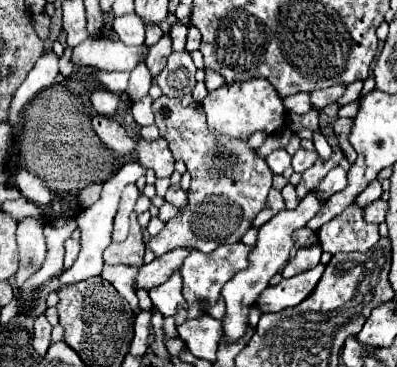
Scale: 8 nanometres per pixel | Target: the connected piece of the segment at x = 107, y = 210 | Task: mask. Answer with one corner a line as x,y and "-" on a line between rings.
129,162
129,164
125,164
115,176
111,176
111,178
103,184
99,202
95,202
91,208
87,208
85,212
79,214
77,226
81,228
81,252
79,252
79,258
75,260
75,264
73,264
69,270
63,270
63,274
59,276
61,286
75,284
75,282
81,282
81,280
87,280
87,278
91,278
91,276
99,276
99,274
101,274
101,268
103,268
103,250
111,244
113,218
115,218
115,212
117,212
117,206
119,206
119,196
121,196
123,188
125,188
127,184
137,182
137,178
141,178
141,176
145,176
145,170
143,170
143,166
141,166
139,162

